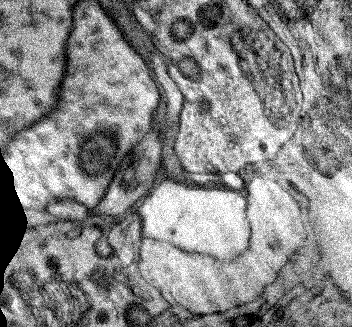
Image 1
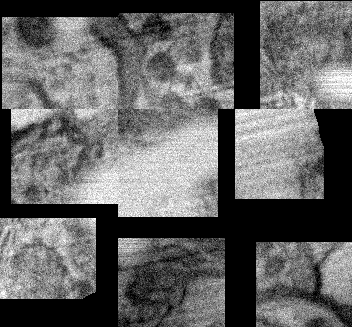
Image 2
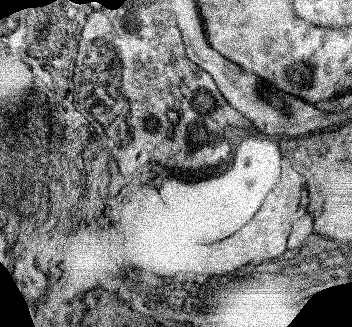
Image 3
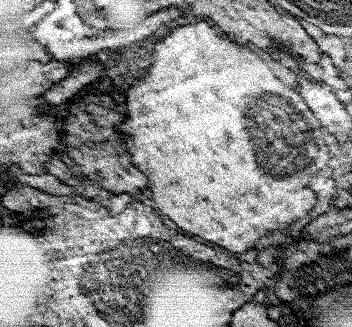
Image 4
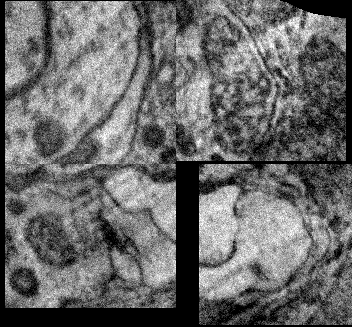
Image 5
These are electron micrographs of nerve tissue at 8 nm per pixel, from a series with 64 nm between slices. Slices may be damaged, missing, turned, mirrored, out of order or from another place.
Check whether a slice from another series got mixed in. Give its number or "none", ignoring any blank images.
4

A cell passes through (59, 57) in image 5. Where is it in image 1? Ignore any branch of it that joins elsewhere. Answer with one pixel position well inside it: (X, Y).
(72, 158)

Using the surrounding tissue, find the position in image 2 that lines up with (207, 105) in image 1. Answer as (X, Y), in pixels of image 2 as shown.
(160, 28)

